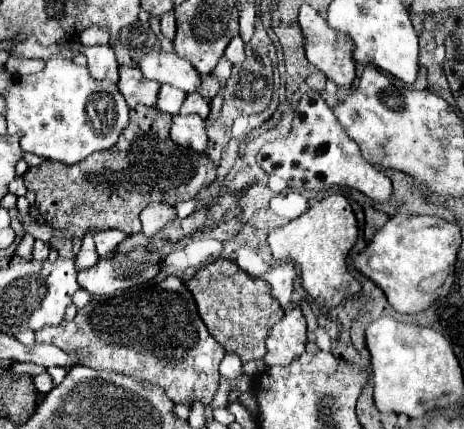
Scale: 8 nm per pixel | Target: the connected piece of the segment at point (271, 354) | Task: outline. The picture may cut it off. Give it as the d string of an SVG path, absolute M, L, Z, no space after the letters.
M299 306L285 310L285 316L271 326L267 336L265 362L269 366L287 366L305 352L305 318Z

